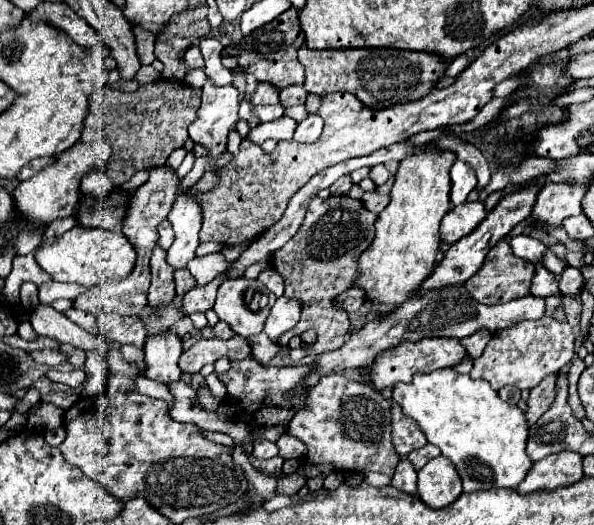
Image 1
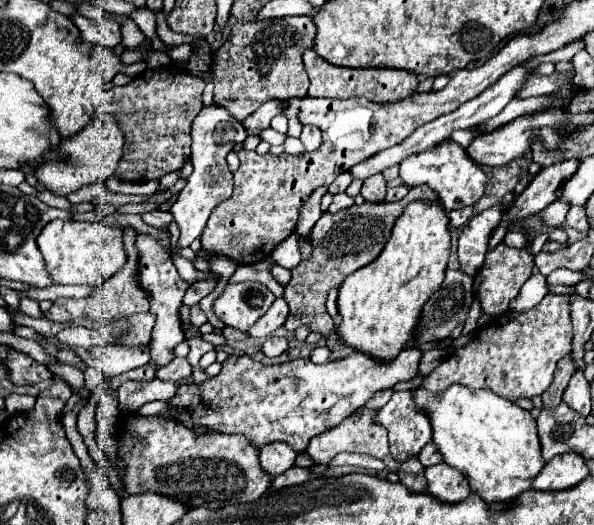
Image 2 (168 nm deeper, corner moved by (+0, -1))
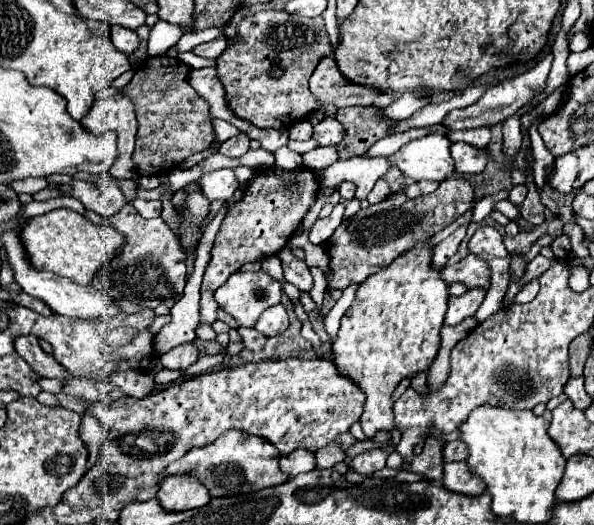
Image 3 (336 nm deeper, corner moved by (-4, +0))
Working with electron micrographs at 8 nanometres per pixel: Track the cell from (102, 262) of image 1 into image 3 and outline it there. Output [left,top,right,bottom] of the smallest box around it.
[21,208,123,284]

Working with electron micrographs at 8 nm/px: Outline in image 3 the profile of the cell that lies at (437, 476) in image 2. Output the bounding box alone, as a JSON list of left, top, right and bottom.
[443,462,487,496]

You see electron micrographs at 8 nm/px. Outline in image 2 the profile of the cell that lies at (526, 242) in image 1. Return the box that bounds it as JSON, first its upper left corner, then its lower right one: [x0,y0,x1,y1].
[505,231,529,249]

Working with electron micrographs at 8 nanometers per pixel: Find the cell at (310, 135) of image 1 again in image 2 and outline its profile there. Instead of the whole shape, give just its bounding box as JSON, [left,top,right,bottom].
[299,125,321,151]

